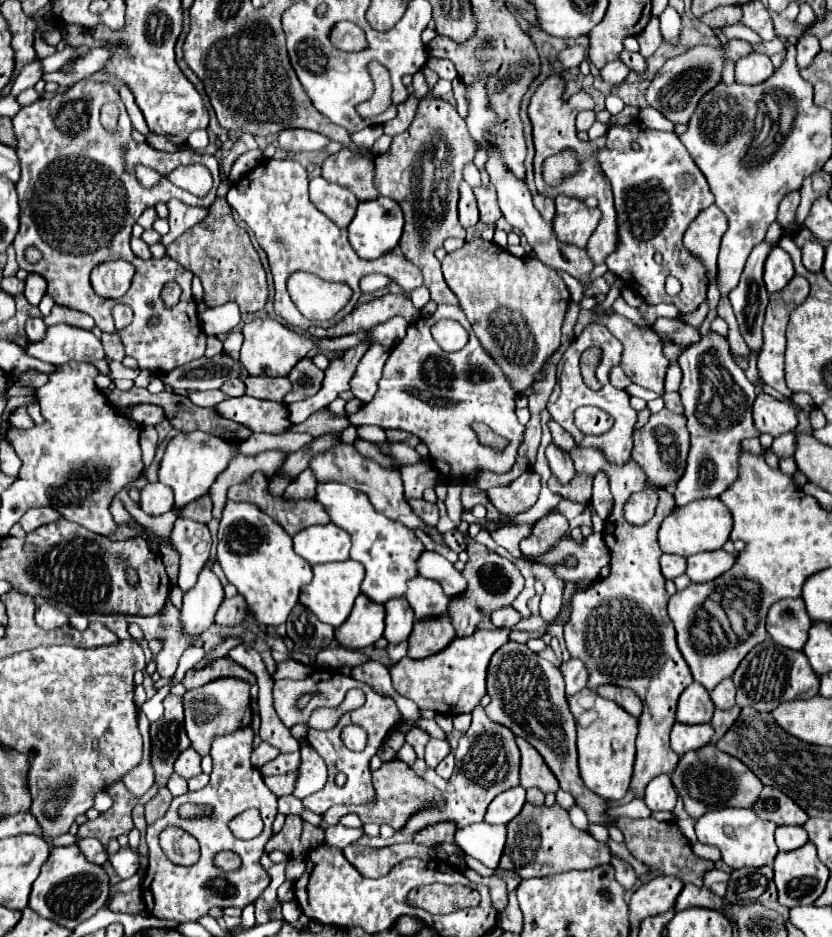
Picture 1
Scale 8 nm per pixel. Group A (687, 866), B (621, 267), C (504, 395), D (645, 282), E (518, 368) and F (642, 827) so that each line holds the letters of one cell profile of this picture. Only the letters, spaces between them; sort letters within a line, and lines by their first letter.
A F
B D
C
E

